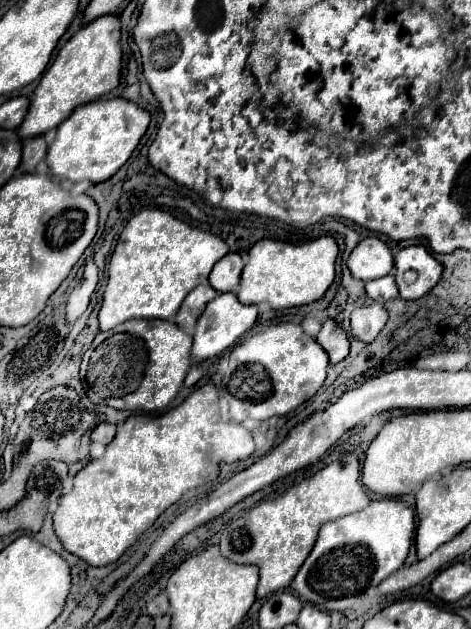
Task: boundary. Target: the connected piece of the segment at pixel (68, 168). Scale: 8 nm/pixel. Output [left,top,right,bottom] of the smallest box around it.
[47,97,149,183]

